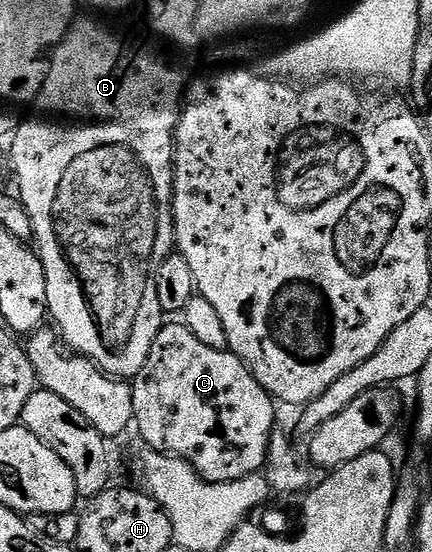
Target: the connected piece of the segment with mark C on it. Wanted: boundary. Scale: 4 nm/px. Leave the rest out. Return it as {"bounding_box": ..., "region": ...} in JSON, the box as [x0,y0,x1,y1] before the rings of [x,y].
{"bounding_box":[131,322,275,485],"region":[[[166,322],[151,345],[151,353],[147,353],[143,369],[133,376],[131,386],[135,431],[141,434],[148,450],[174,455],[191,464],[210,485],[234,483],[248,475],[258,474],[264,468],[269,439],[275,430],[275,400],[249,372],[249,366],[232,351],[203,345],[195,333],[185,328],[184,322]]]}

